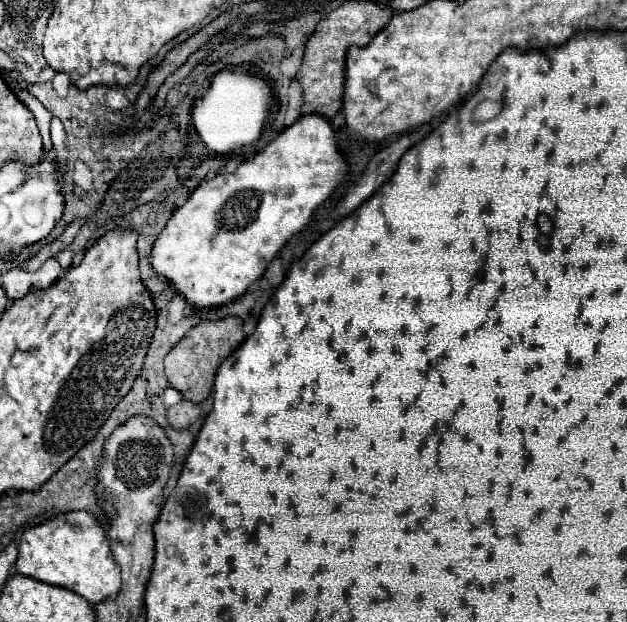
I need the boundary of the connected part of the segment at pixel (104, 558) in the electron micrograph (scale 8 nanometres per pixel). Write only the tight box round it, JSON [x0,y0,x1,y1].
[16,511,120,605]

